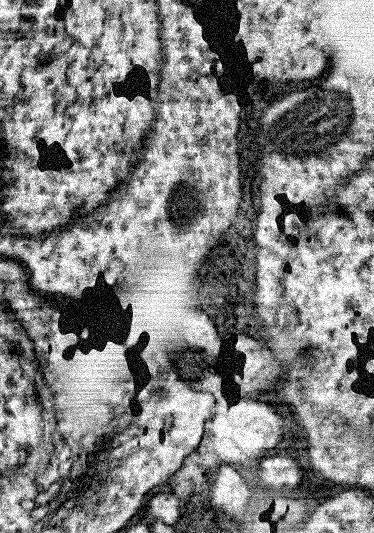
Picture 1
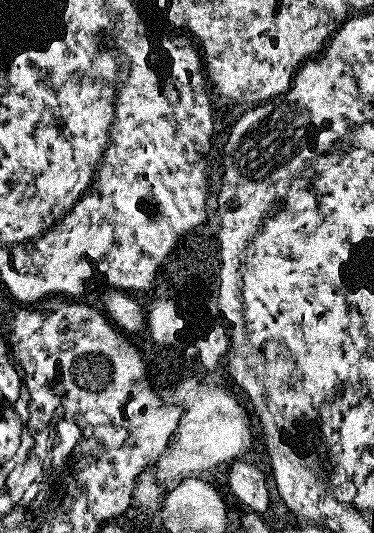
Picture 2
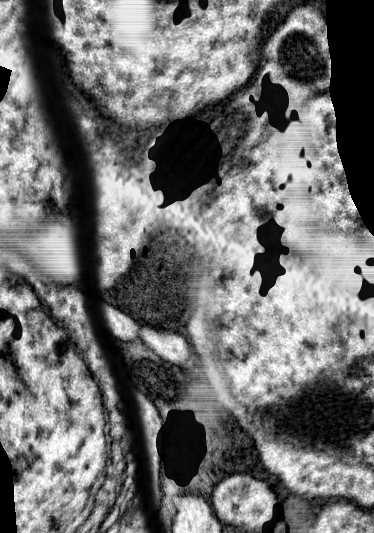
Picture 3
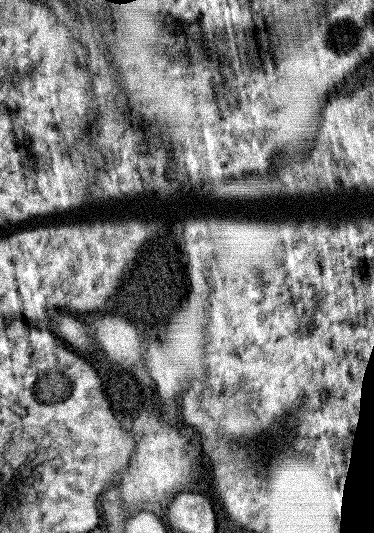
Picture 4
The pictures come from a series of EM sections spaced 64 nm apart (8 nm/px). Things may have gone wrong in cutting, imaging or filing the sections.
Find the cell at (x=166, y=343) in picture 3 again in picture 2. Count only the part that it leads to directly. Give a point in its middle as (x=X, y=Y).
(x=214, y=344)

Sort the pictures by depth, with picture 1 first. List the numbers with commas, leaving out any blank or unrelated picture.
1, 2, 4, 3

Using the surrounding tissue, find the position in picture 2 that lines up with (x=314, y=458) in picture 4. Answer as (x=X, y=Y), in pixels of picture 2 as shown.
(x=344, y=454)

